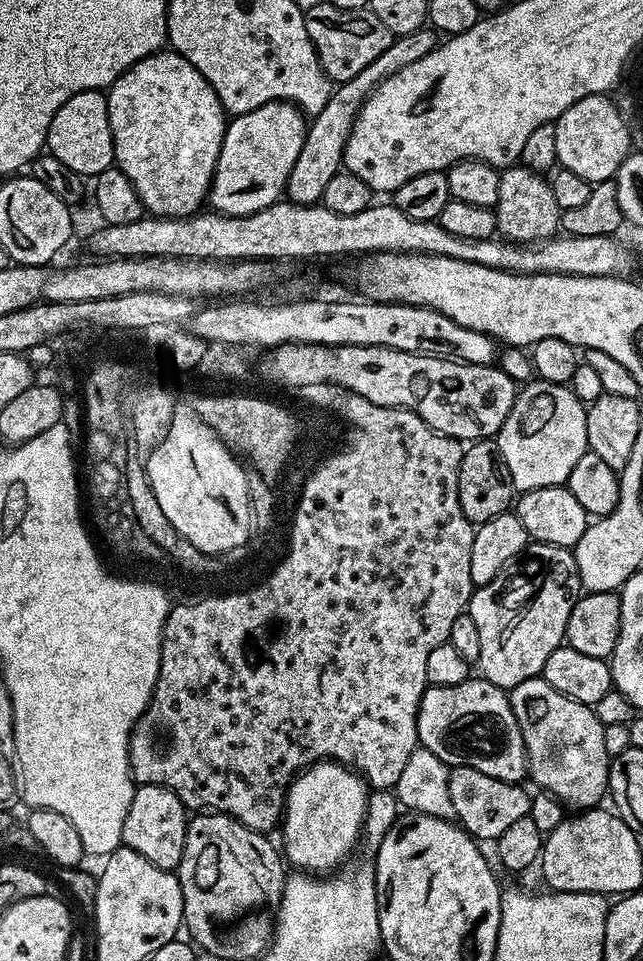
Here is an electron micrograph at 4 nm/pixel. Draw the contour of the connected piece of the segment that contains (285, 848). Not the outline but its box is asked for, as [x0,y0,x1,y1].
[282,762,370,874]

